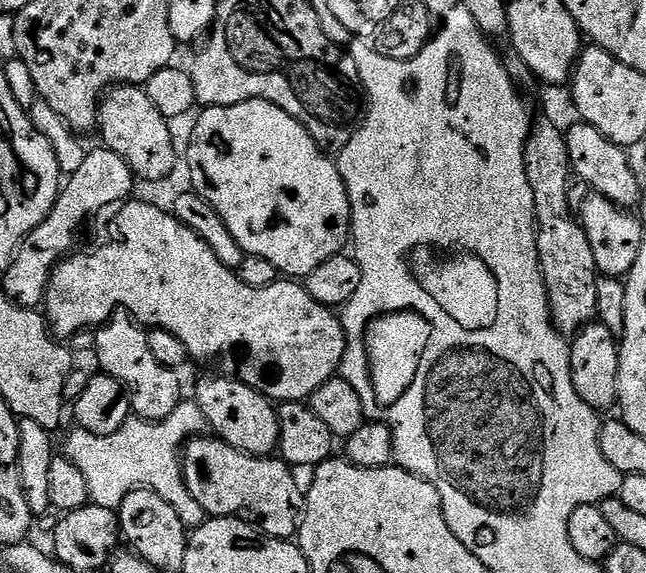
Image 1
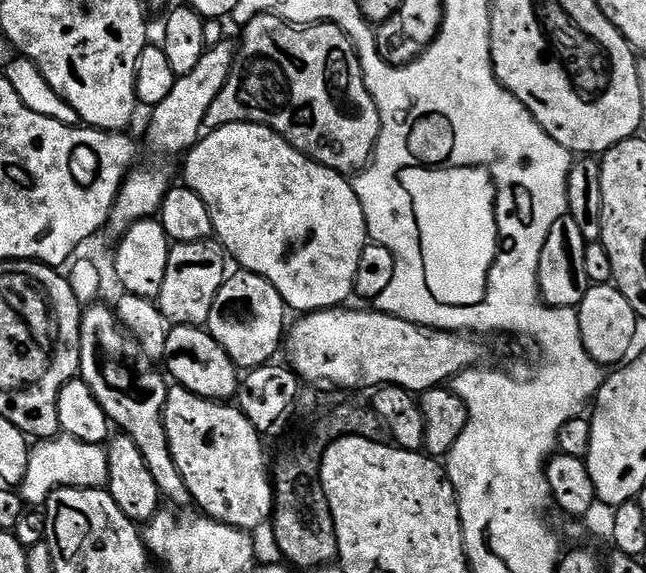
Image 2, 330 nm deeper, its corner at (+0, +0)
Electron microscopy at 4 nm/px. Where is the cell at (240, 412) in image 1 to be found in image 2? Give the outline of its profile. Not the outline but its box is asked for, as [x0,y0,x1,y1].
[162,324,241,402]

